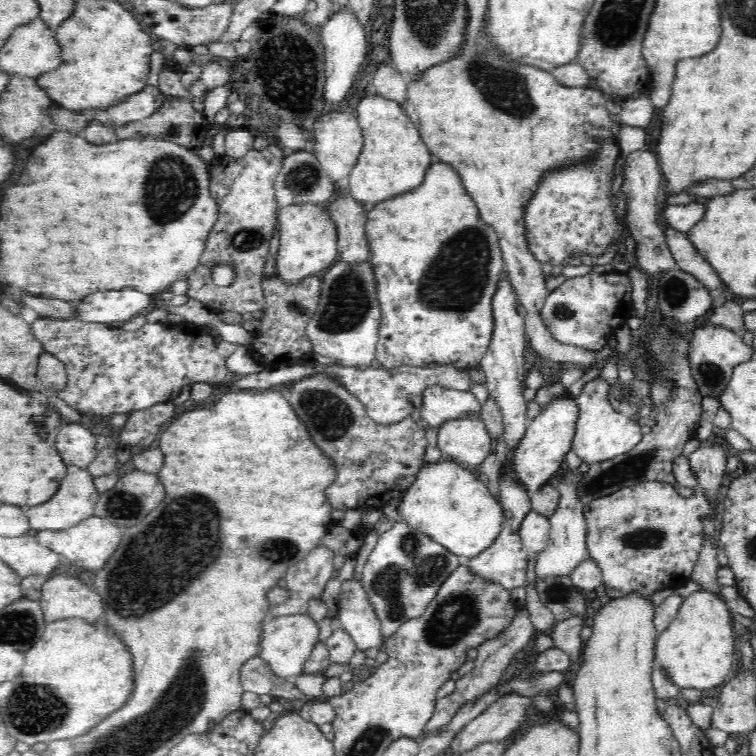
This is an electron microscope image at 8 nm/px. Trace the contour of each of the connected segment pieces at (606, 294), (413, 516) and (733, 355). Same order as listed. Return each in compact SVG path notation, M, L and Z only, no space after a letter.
M627 273L581 274L567 279L548 293L541 308L544 325L559 342L592 353L598 353L608 346L616 328L624 325L632 315L632 285Z
M442 454L441 457L438 462L424 461L418 472L413 474L409 485L399 494L400 502L396 504L396 514L410 528L427 534L434 542L438 542L465 561L474 558L494 542L501 529L503 509L486 484L476 478L474 469L462 465L448 455Z
M700 321L692 330L688 352L688 361L694 380L702 397L714 397L718 400L718 394L726 388L726 382L732 374L732 368L740 362L748 362L754 358L754 351L743 342L741 333L734 332L719 326L714 322Z

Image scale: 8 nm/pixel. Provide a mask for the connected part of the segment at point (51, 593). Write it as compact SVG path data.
M62 570L52 573L42 583L37 599L45 621L68 617L95 621L104 616L100 596L82 580L68 576Z

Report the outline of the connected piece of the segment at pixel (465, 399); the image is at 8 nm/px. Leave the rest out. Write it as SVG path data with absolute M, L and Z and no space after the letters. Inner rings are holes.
M440 384L426 386L420 394L417 412L428 424L436 427L450 417L457 417L462 413L480 411L480 402L470 391L457 390L456 388L443 388Z

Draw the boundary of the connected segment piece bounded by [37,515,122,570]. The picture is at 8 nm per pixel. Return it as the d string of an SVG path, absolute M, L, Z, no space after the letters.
M90 515L77 522L74 526L60 530L44 530L38 533L40 544L47 546L50 550L57 552L63 560L72 560L82 564L86 570L98 570L102 562L114 552L121 539L122 528L116 526L106 518Z

